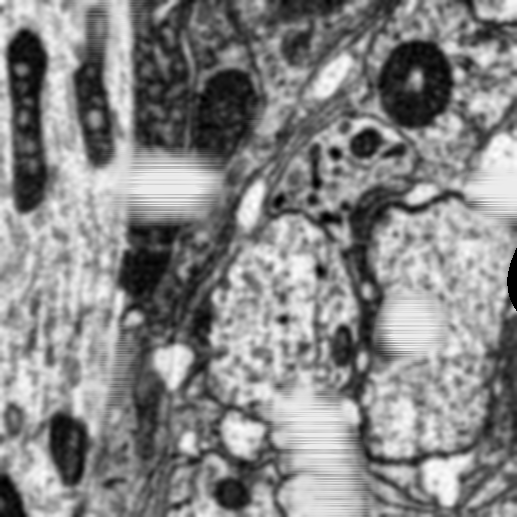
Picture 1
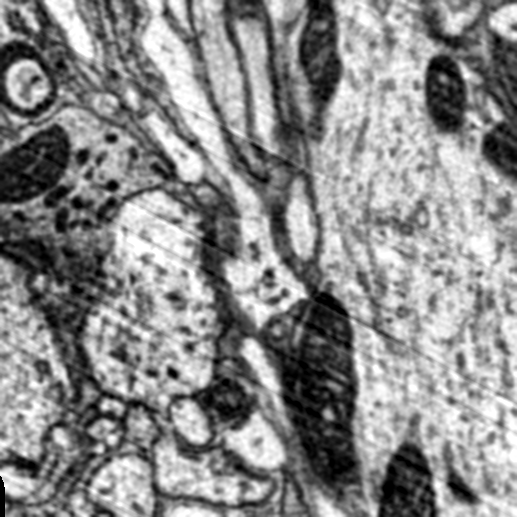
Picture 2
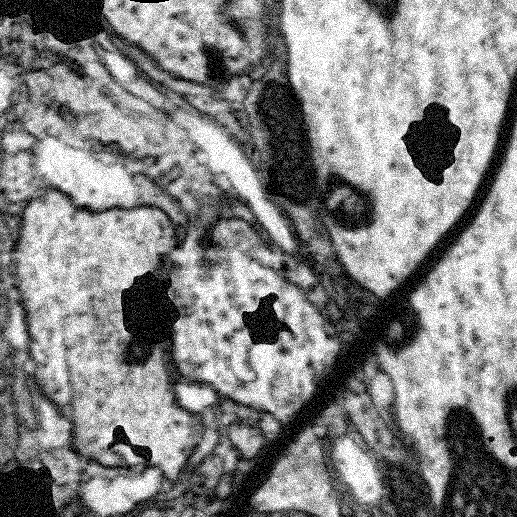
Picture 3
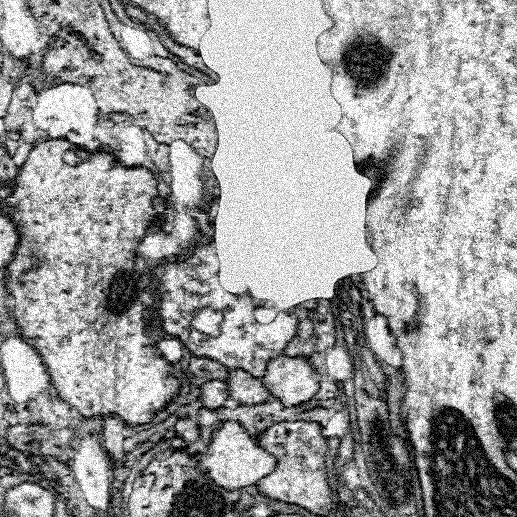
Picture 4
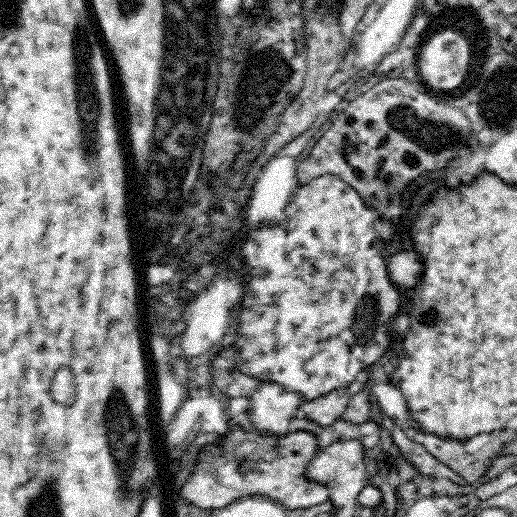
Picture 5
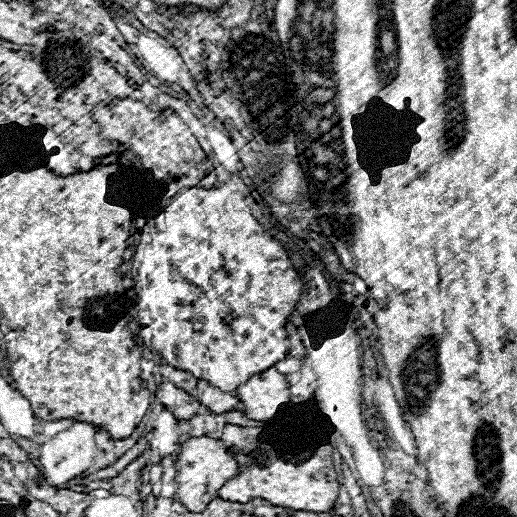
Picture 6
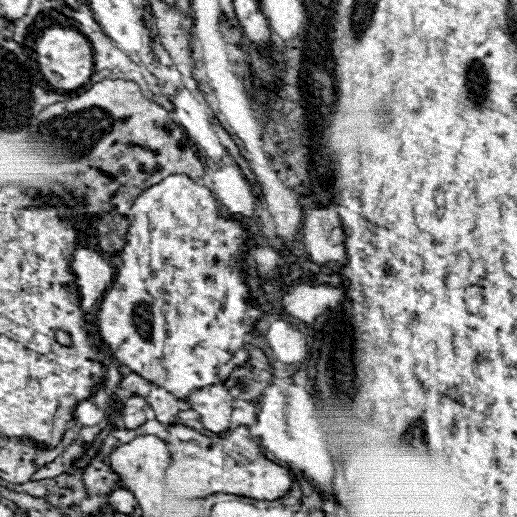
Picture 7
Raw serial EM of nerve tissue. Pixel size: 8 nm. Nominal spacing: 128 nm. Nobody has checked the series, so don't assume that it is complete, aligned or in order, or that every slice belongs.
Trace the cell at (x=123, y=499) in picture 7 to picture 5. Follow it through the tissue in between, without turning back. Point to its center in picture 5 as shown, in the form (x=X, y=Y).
(x=370, y=497)

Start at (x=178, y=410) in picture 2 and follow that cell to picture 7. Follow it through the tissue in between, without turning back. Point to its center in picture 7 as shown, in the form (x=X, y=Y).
(x=214, y=404)

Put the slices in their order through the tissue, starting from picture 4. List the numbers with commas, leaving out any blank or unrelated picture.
4, 3, 6, 1, 5, 7, 2

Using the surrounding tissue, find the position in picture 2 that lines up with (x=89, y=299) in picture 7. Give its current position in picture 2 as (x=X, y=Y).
(x=74, y=320)

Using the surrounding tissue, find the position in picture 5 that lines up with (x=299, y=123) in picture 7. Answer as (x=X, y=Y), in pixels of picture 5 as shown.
(x=203, y=126)

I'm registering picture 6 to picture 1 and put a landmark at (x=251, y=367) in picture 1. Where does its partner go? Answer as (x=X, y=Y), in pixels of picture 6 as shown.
(x=234, y=333)

